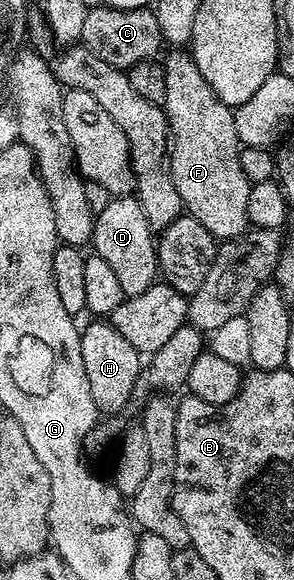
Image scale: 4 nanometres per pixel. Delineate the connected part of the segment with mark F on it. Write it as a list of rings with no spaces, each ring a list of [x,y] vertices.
[[[173,49],[163,59],[167,97],[165,116],[169,122],[169,172],[179,192],[182,208],[195,216],[218,241],[236,239],[250,226],[247,213],[249,179],[243,173],[241,148],[234,108],[228,107],[207,85],[192,54]]]

